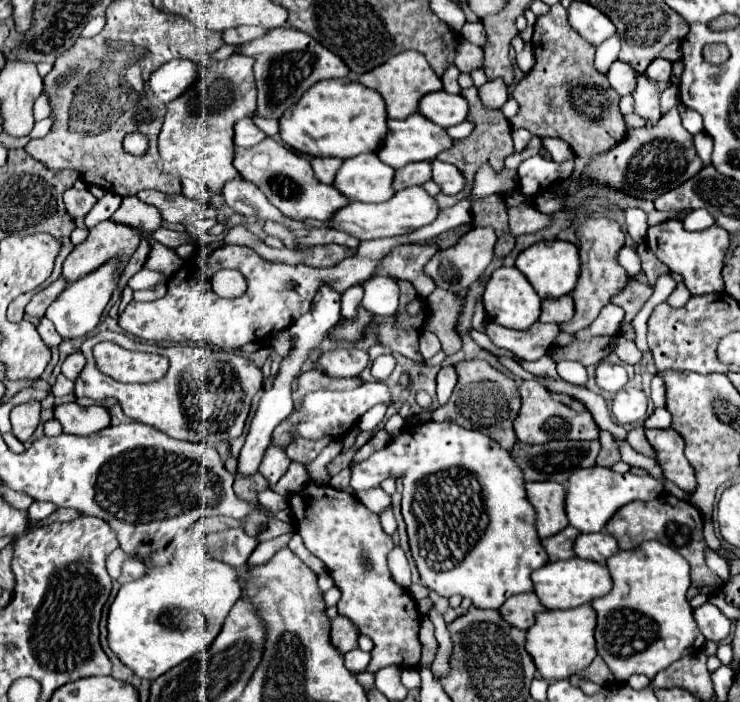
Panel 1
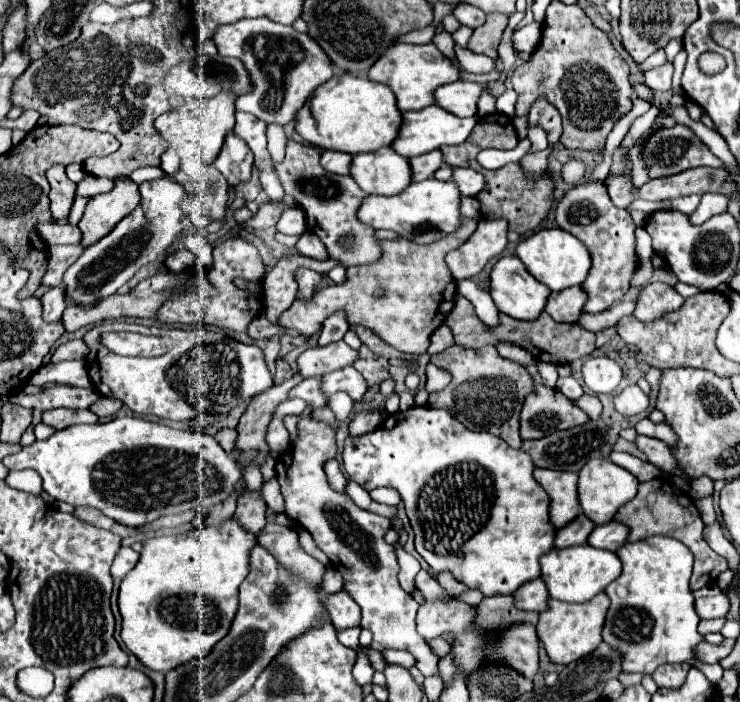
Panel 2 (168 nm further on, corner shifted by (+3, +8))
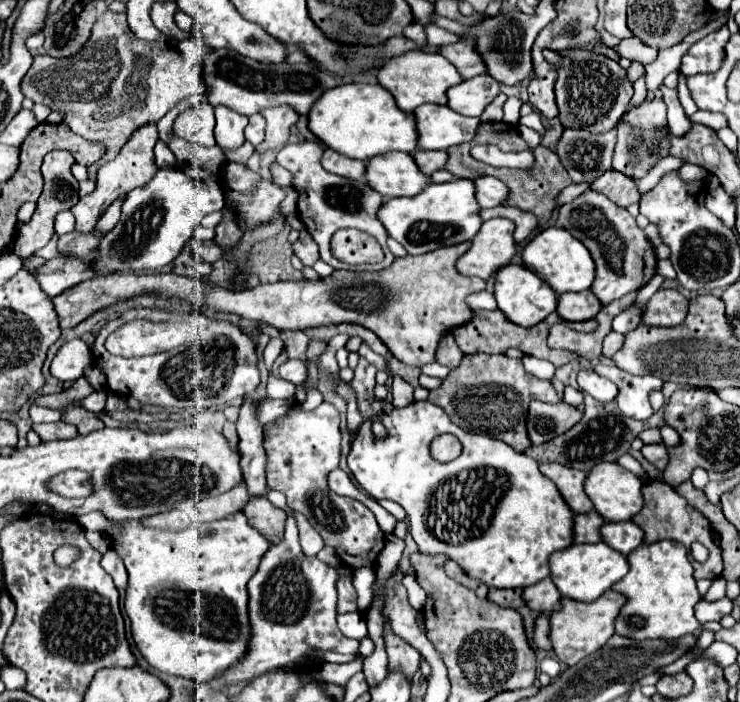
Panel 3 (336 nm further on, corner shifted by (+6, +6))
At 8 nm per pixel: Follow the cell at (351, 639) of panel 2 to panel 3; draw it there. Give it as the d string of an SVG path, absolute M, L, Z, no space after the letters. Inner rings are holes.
M350 612L350 614L340 614L338 616L338 628L344 636L360 640L368 634L366 630L366 618L360 612Z

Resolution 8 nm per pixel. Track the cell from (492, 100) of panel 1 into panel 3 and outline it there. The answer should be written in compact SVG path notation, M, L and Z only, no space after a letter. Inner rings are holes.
M428 24L426 28L426 36L428 36L428 44L436 44L436 46L446 46L446 44L454 44L456 42L456 34L436 26L436 24Z

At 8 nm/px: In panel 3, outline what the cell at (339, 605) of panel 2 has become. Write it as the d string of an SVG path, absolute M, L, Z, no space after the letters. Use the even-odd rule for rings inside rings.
M338 566L340 578L336 584L338 590L338 614L346 614L346 612L356 612L358 604L356 604L356 590L352 586L352 570L346 566Z

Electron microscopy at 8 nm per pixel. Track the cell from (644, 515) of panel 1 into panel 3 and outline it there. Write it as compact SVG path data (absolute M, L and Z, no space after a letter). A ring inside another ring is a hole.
M648 480L642 486L642 494L644 494L644 506L632 518L632 522L636 522L644 530L644 542L652 544L652 542L658 542L658 540L676 540L676 542L684 544L686 548L690 548L692 542L704 544L708 548L708 552L710 552L710 556L708 556L708 574L694 574L694 580L702 580L702 578L716 580L722 574L722 552L712 540L710 522L698 510L690 508L686 504L686 500L682 496L678 496L674 492L674 488L668 486L666 482L660 482L660 480L650 482Z

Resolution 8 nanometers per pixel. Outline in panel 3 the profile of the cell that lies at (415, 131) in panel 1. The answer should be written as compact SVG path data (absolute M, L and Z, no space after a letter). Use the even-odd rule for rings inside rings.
M422 104L414 110L418 130L418 150L448 150L450 146L470 142L480 118L462 116L448 106Z

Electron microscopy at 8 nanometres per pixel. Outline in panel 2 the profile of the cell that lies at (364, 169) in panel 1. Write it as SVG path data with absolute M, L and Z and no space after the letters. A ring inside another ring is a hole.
M387 146L379 148L379 152L355 156L351 176L359 188L369 194L393 196L411 184L411 166L407 158L399 156L391 146Z

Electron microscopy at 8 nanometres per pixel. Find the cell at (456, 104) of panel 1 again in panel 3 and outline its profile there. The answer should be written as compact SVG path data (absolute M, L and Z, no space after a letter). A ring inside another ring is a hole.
M474 76L448 90L448 106L464 116L480 116L498 92L498 82L492 76Z

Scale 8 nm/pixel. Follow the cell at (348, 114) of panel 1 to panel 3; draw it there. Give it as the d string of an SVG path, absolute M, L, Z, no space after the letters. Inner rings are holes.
M340 84L326 90L308 112L310 132L326 146L356 160L368 160L392 150L412 152L416 148L414 114L402 112L392 94L380 84Z

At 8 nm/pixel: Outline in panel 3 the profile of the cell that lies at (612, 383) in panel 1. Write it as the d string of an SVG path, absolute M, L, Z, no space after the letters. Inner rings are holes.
M592 368L578 372L578 386L580 386L580 390L588 392L590 396L594 396L600 402L610 402L618 394L616 384L604 376L596 374Z

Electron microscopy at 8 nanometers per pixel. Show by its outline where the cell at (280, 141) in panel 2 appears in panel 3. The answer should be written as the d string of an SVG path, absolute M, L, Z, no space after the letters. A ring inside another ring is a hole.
M274 162L270 166L270 172L272 172L272 182L282 186L284 190L292 190L292 174L288 174L288 170L284 170L280 164Z

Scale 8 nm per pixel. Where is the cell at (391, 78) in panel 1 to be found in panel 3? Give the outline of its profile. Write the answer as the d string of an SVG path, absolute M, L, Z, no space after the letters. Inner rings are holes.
M418 48L408 50L408 54L390 58L378 70L378 84L384 86L388 92L392 92L392 96L402 112L412 112L416 106L426 104L426 102L446 104L446 90L460 82L462 82L462 78L458 74L458 70L444 56L430 54L430 52L424 52Z

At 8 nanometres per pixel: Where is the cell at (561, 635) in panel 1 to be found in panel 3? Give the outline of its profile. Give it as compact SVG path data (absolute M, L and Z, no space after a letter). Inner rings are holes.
M608 590L598 600L588 602L588 604L568 600L568 598L562 598L560 604L562 604L562 608L550 614L552 650L560 662L576 664L582 658L586 658L588 654L594 654L598 648L602 648L606 644L606 640L614 634L614 618L618 616L618 612L624 604L624 596L614 590Z

